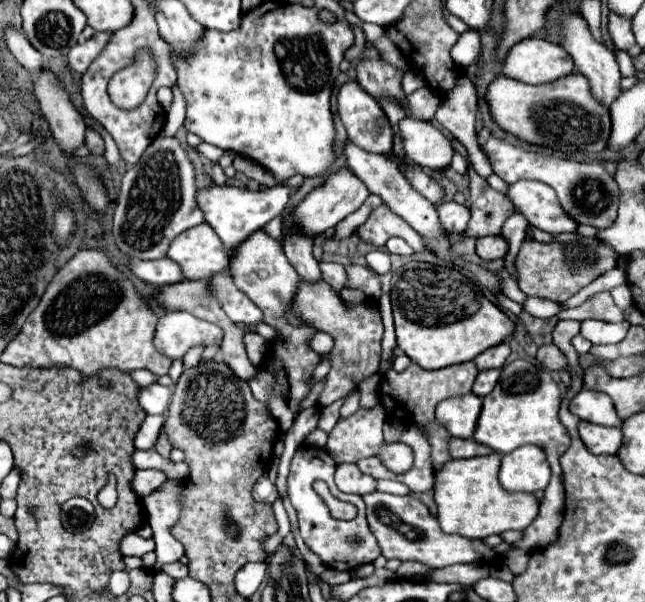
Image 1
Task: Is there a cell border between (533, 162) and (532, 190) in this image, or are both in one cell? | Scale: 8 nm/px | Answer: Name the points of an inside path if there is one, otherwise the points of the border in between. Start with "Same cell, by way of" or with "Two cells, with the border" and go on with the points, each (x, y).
Two cells, with the border (522, 180), (532, 179)

